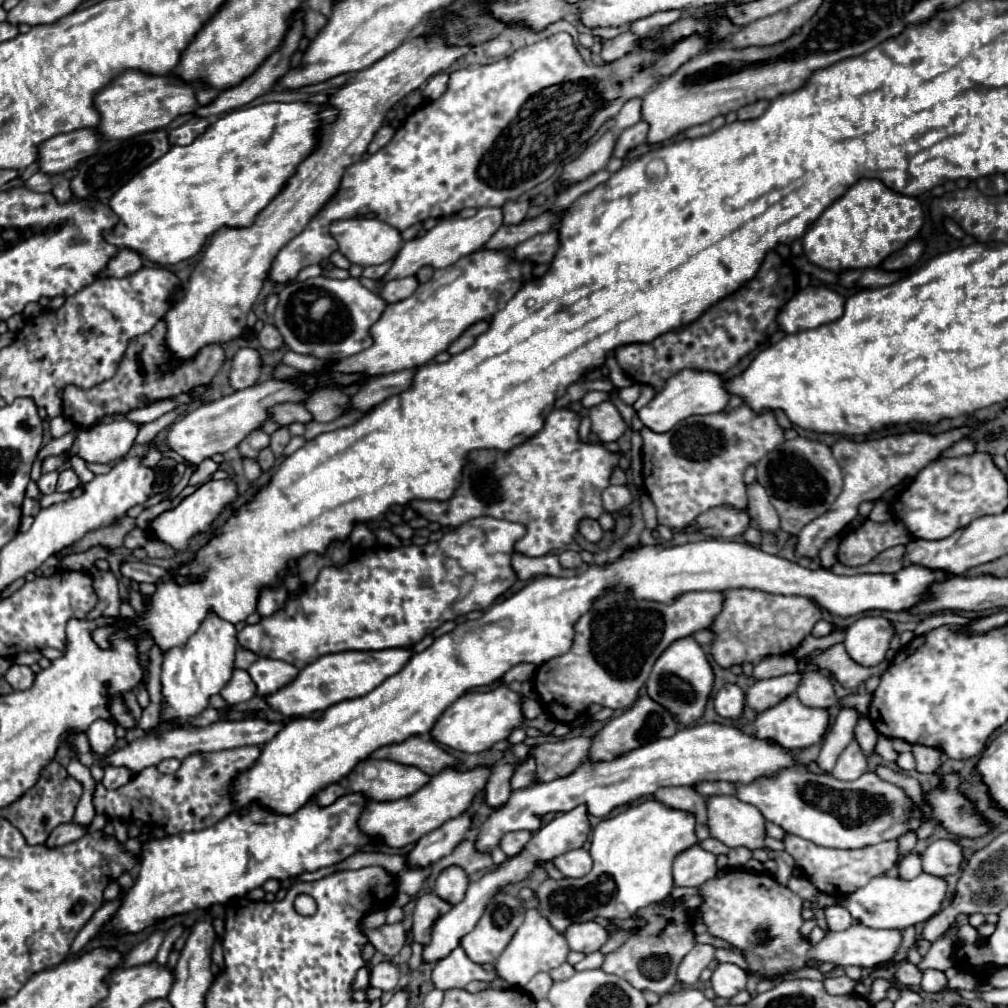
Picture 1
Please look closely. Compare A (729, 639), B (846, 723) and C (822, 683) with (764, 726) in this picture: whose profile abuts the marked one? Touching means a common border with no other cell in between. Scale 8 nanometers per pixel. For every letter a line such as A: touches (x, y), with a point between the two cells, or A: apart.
A: apart
B: touches (825, 732)
C: touches (807, 705)

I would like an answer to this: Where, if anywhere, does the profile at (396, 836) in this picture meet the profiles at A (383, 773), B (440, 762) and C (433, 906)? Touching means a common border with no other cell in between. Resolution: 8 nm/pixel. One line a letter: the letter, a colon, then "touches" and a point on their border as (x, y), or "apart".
A: touches (401, 797)
B: touches (445, 769)
C: apart

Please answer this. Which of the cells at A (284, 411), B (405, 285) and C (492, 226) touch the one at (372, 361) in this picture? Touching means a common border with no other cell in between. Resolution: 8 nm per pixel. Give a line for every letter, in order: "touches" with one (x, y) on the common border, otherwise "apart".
A: apart
B: touches (405, 297)
C: touches (458, 260)

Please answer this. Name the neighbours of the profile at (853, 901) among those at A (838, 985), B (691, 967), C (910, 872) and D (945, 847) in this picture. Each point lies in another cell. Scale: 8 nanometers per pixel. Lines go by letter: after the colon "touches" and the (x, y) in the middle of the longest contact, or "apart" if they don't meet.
A: apart
B: apart
C: touches (908, 879)
D: touches (933, 875)

